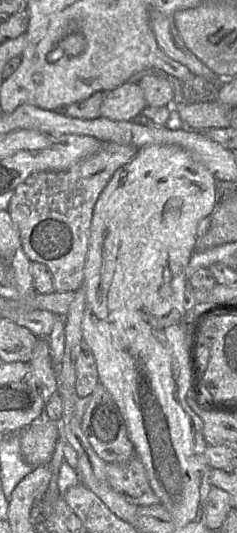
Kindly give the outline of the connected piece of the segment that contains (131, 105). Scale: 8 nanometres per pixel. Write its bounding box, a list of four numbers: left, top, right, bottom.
[100,81,146,121]

